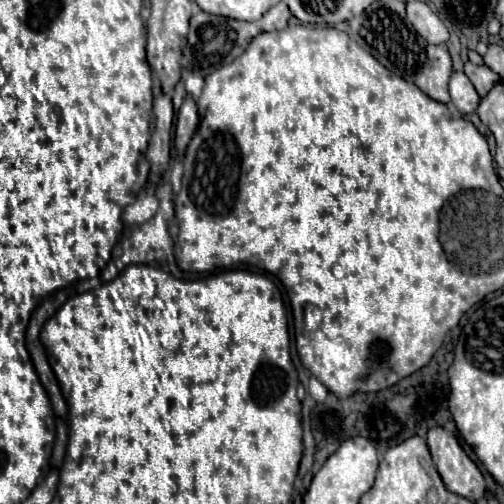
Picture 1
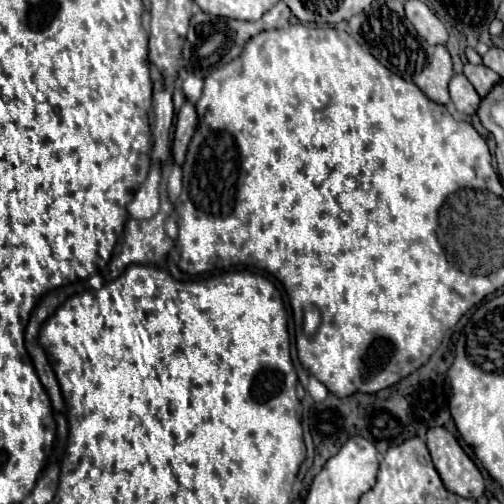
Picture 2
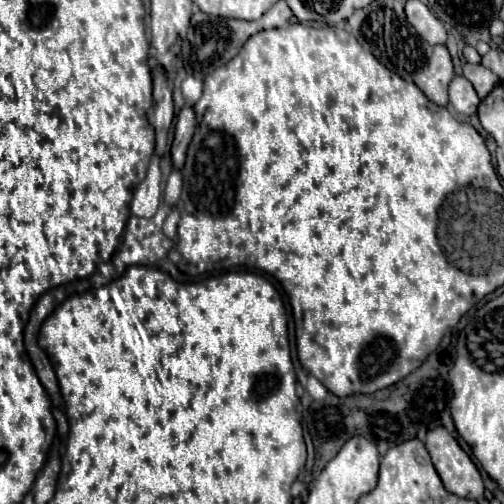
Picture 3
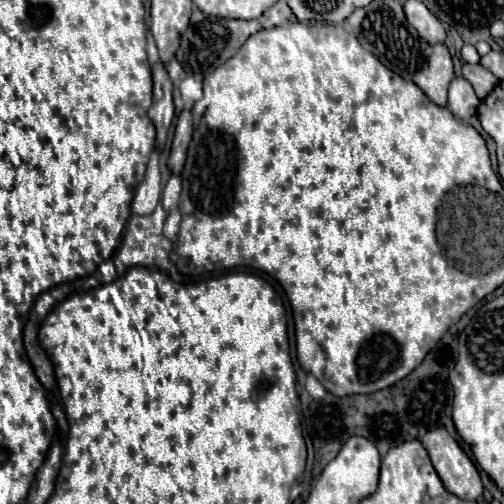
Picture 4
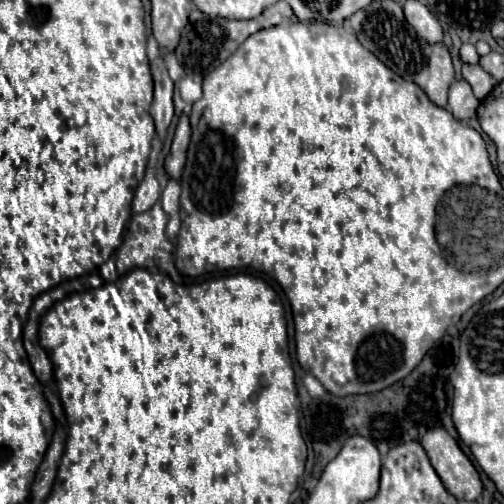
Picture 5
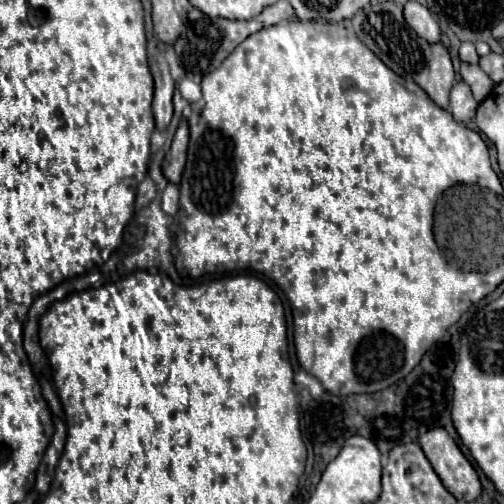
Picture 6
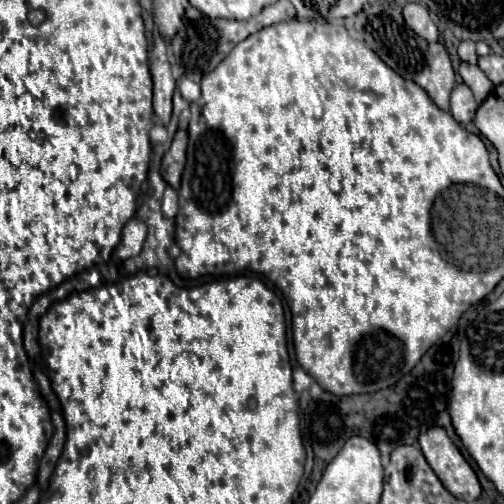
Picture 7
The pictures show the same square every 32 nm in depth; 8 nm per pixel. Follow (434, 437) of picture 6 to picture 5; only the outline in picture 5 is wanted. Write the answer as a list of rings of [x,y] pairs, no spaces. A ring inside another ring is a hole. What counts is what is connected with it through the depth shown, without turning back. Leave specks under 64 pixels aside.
[[[442,426],[428,430],[420,444],[450,494],[458,500],[476,500],[482,494],[482,482],[474,464]]]

